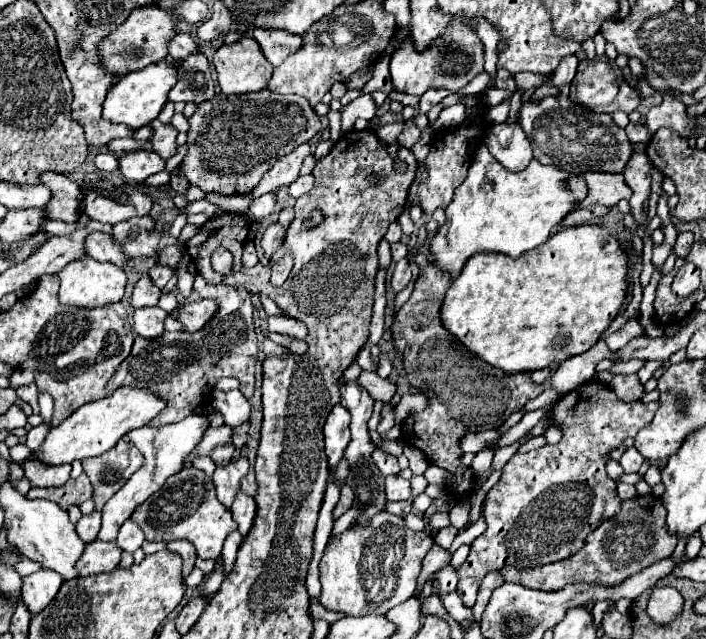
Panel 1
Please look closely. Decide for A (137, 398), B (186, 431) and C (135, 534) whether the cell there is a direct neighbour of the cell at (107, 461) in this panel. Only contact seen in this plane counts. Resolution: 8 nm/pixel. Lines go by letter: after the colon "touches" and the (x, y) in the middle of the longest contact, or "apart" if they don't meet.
A: touches (103, 452)
B: touches (132, 475)
C: apart

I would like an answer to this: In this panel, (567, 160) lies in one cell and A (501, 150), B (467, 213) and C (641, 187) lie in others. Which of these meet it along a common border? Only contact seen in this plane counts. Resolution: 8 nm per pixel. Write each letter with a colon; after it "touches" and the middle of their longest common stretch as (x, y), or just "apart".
A: touches (526, 138)
B: touches (555, 166)
C: touches (627, 162)

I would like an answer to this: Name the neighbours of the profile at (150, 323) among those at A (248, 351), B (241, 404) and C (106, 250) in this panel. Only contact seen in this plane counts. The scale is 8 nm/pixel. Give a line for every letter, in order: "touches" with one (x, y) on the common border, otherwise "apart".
A: touches (150, 338)
B: apart
C: apart

